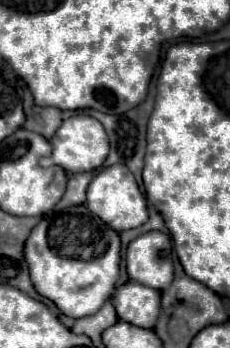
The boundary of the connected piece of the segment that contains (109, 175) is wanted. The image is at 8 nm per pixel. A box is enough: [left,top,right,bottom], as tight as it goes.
[87,165,147,233]

